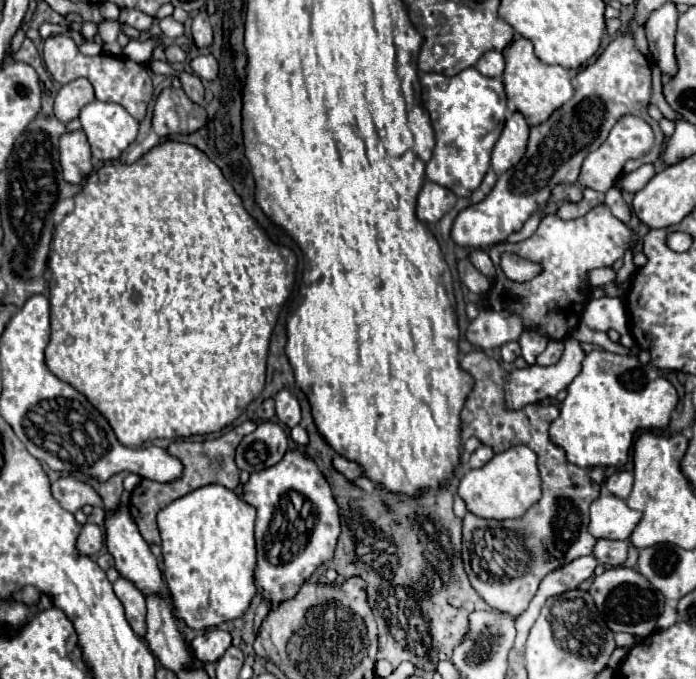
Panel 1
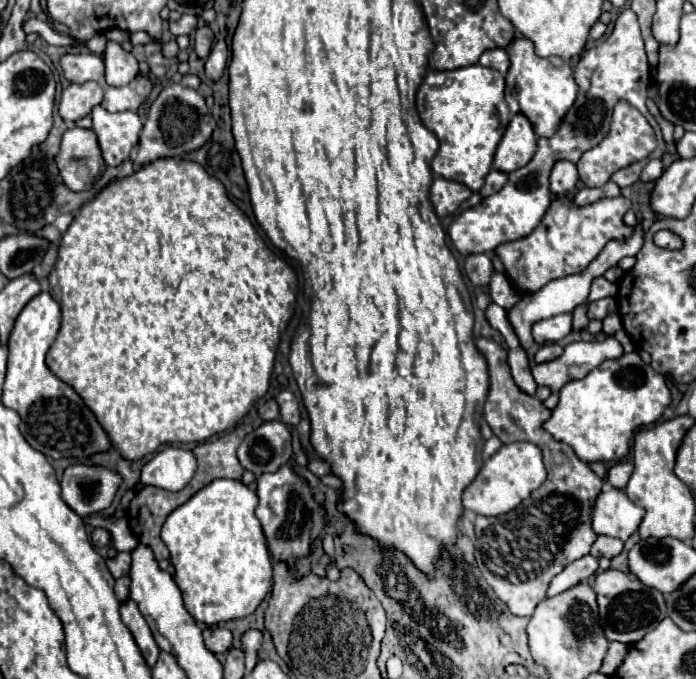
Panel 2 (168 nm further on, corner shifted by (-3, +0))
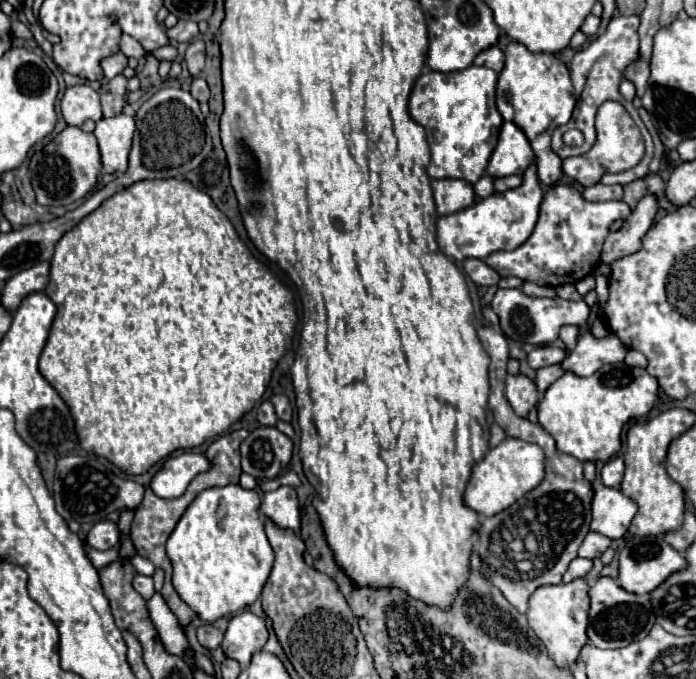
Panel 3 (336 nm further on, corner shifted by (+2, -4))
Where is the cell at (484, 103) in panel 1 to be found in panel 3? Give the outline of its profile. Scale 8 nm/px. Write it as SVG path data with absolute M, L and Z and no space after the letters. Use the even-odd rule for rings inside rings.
M477 65L453 73L429 71L415 81L409 97L409 113L427 131L431 147L431 163L427 167L429 177L463 179L473 185L485 175L485 167L503 125L503 117L495 107L495 85L497 73Z

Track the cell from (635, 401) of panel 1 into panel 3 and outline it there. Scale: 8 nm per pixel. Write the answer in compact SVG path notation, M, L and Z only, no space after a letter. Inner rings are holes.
M625 363L603 365L591 377L565 373L539 401L539 425L555 439L557 449L579 461L609 461L621 449L621 431L631 419L647 417L657 401L659 385L645 369Z

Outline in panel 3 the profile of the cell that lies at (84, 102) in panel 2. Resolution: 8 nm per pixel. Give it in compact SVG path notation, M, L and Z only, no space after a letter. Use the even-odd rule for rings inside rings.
M89 85L69 87L61 99L61 113L67 125L81 125L85 119L99 121L103 117L99 93Z

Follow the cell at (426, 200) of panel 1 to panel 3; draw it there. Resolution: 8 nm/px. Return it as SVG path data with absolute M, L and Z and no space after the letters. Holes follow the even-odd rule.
M433 179L431 181L433 193L435 193L435 205L437 215L451 215L465 207L471 207L475 203L473 185L467 185L467 181L459 179Z

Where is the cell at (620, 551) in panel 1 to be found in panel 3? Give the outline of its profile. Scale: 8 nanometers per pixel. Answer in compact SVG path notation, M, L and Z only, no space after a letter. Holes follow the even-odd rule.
M589 533L583 541L583 545L579 547L579 557L585 557L585 559L597 559L603 555L605 549L611 547L611 539L609 537L603 537L599 533Z

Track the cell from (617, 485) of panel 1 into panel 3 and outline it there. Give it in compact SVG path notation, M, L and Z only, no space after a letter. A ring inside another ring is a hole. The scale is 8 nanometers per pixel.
M615 457L615 459L611 459L605 467L603 467L603 471L601 471L601 477L603 477L603 483L607 485L607 487L619 487L621 485L621 481L623 481L623 473L625 473L625 465L623 465L623 459L621 457Z

